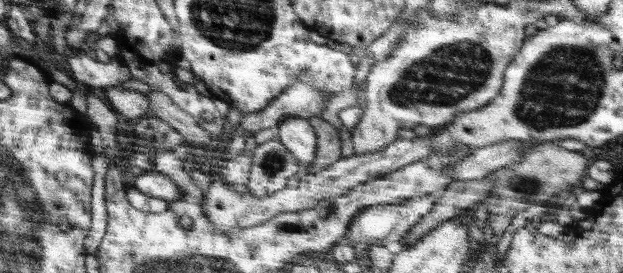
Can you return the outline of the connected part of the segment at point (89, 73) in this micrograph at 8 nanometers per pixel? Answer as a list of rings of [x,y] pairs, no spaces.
[[[82,49],[70,52],[69,63],[77,81],[94,88],[116,89],[127,79],[132,79],[128,68],[117,58],[108,63],[100,63],[89,57]]]

